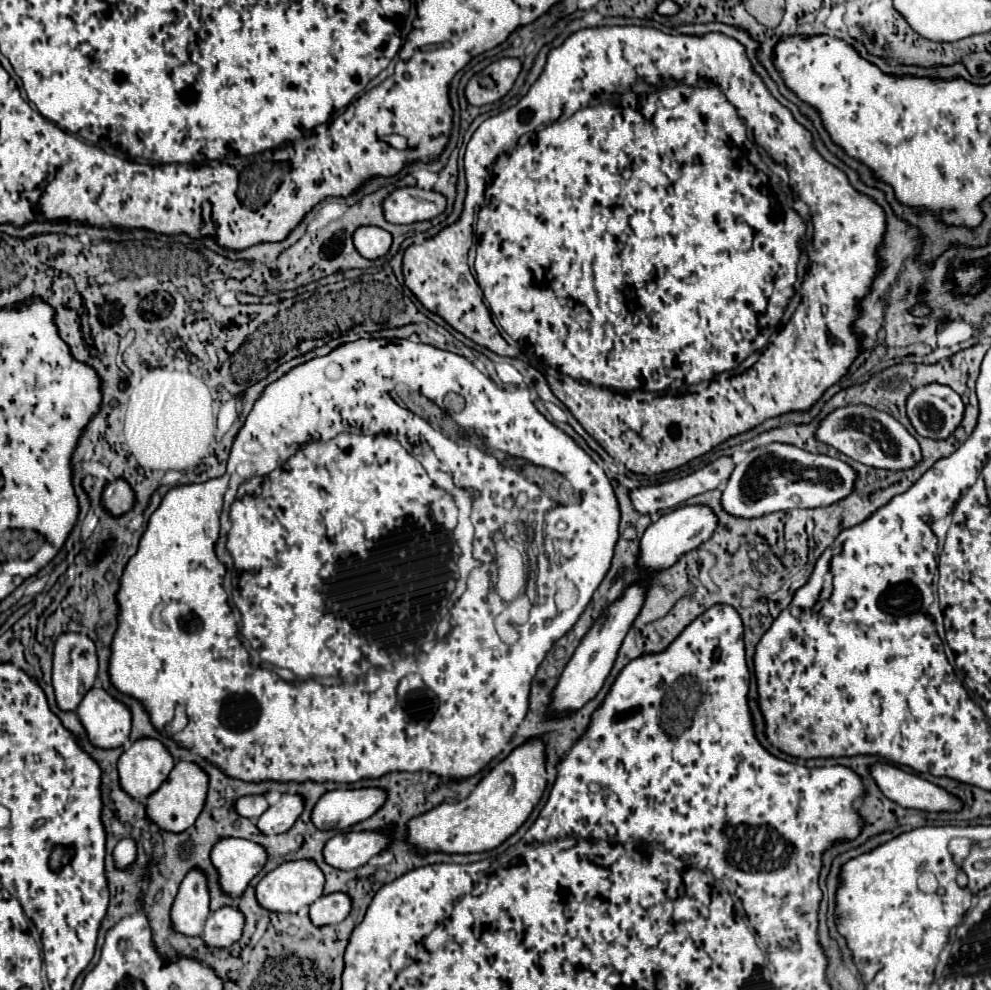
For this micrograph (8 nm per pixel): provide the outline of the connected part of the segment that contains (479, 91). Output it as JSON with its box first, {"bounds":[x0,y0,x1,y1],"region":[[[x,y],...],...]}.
{"bounds":[465,58,521,106],"region":[[[501,58],[489,64],[487,68],[469,78],[465,86],[467,102],[473,106],[483,106],[503,98],[511,90],[519,72],[521,72],[521,60],[517,58]]]}

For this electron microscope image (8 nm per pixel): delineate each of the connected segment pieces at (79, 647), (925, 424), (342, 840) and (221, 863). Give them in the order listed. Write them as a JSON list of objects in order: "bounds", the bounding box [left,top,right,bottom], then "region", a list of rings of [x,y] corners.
[{"bounds":[53,634,97,712],"region":[[[63,634],[55,642],[53,654],[53,690],[57,698],[57,706],[65,712],[75,712],[81,698],[93,688],[97,678],[97,656],[93,640],[83,634]]]},{"bounds":[907,382,963,440],"region":[[[931,382],[915,388],[907,398],[911,426],[925,438],[945,440],[963,418],[961,396],[943,384]]]},{"bounds":[323,832,387,870],"region":[[[341,832],[325,844],[323,858],[337,870],[355,870],[367,864],[383,848],[387,848],[385,838],[377,838],[377,834]]]},{"bounds":[211,838,265,898],"region":[[[219,838],[211,848],[211,862],[219,872],[219,888],[239,898],[265,864],[265,850],[243,838]]]}]

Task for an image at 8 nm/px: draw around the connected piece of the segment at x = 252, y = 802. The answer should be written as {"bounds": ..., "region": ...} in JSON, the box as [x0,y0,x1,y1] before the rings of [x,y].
{"bounds":[235,796,269,820],"region":[[[243,796],[235,802],[235,812],[243,818],[257,820],[269,808],[265,796]]]}

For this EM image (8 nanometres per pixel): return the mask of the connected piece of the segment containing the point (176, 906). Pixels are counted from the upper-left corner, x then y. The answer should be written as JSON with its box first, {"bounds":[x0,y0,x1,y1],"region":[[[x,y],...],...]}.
{"bounds":[171,870,209,936],"region":[[[191,870],[181,882],[179,894],[171,906],[171,926],[183,936],[201,936],[209,916],[209,892],[205,876]]]}

